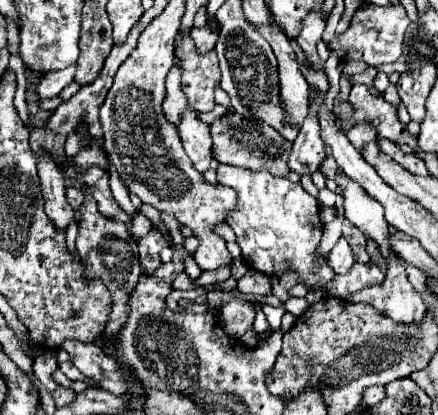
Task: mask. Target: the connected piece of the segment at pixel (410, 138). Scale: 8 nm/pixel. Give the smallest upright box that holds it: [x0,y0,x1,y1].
[348,85,420,155]

